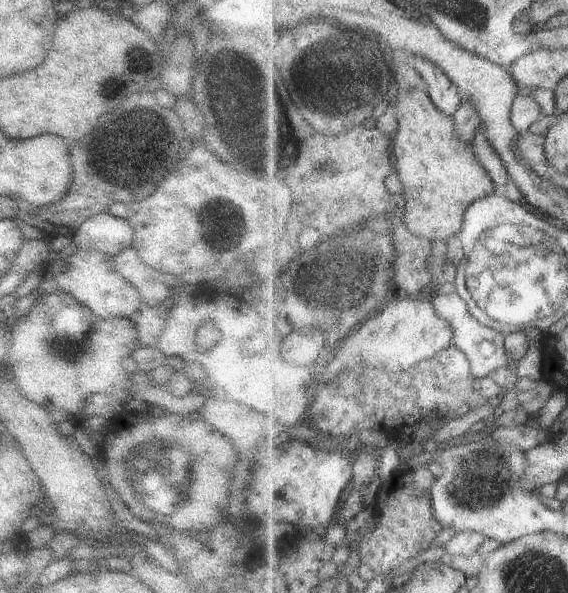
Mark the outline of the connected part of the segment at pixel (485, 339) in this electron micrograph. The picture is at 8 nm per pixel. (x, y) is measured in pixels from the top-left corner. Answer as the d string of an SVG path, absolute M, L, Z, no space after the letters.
M459 293L439 295L439 297L435 299L435 303L437 303L437 313L439 313L443 319L449 319L449 323L451 323L453 329L457 331L457 337L455 337L457 343L453 343L453 345L465 349L465 353L469 355L468 358L472 364L472 372L478 378L491 377L494 371L510 363L511 357L509 357L506 343L507 335L491 327L487 327L487 325L481 323L479 319L475 319L475 317L471 315L471 311L469 311L467 301L465 301Z

